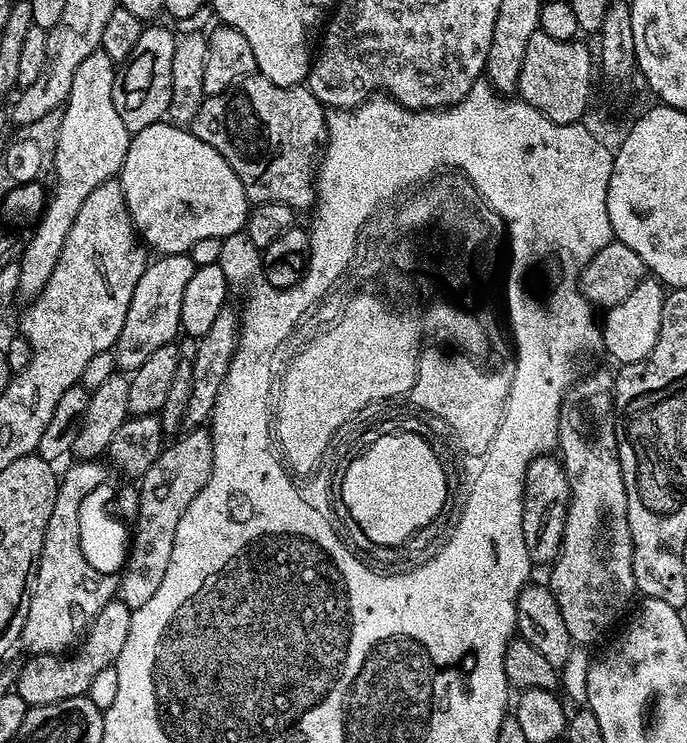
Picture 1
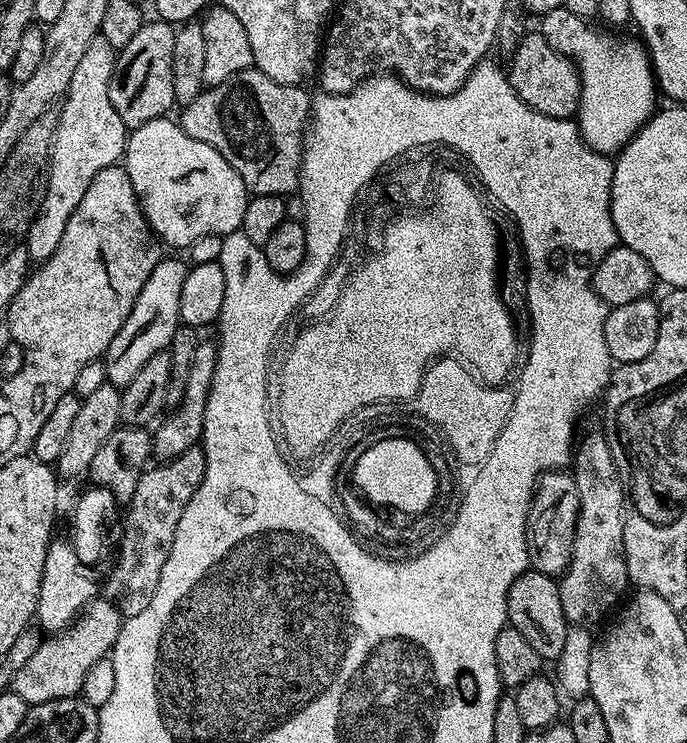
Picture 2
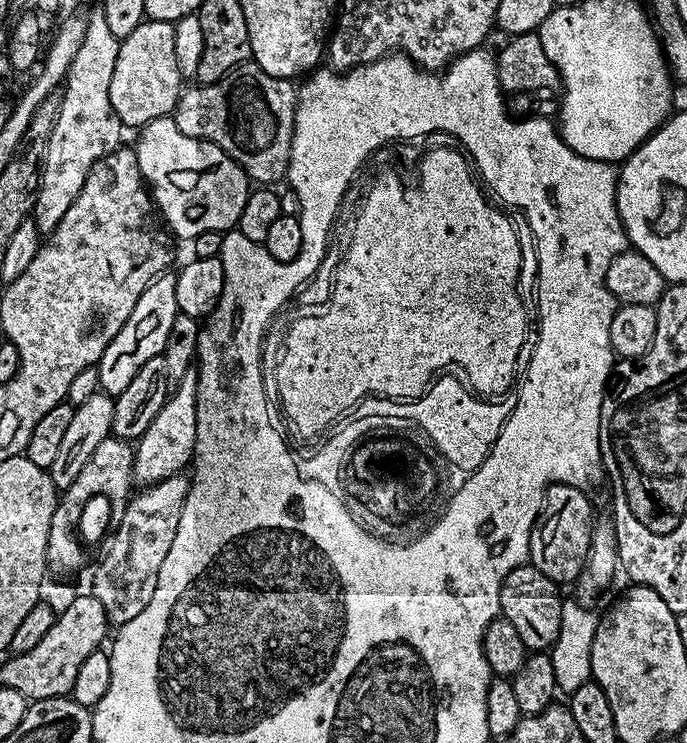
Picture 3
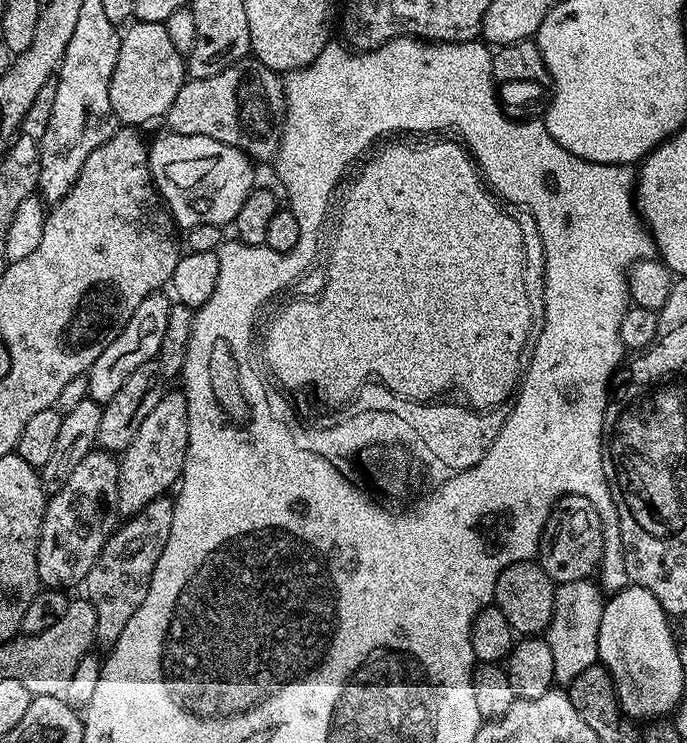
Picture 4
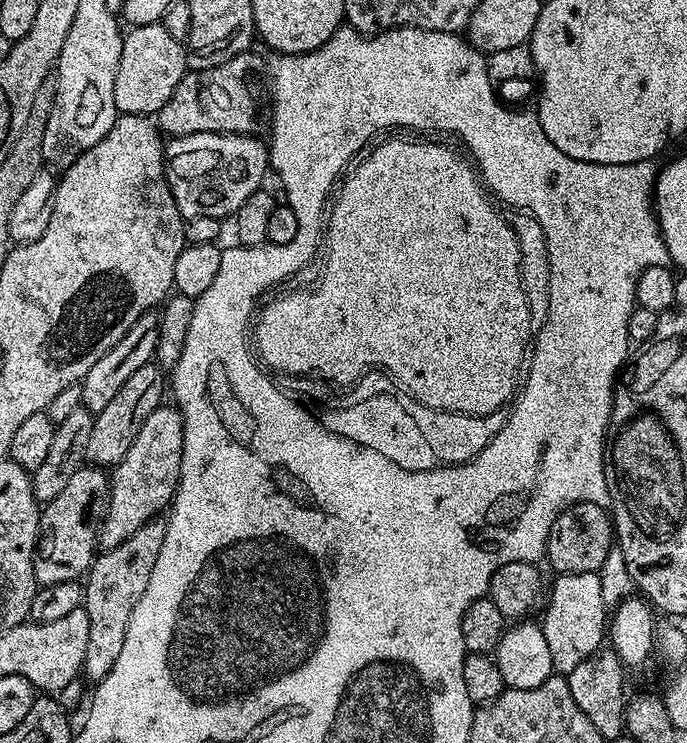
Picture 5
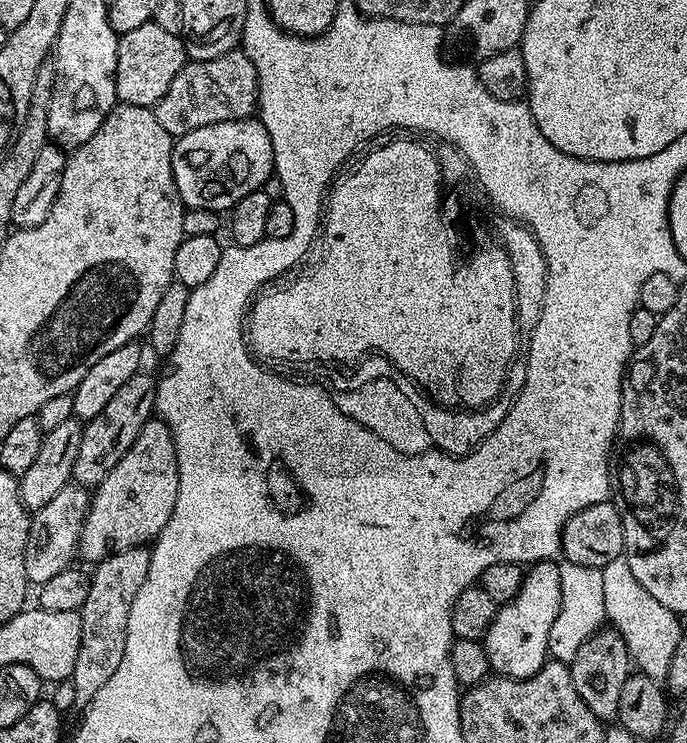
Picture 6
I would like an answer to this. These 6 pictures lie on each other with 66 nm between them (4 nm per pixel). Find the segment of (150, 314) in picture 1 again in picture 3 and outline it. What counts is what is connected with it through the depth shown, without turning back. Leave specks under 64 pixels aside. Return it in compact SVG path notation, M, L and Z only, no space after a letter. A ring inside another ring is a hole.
M169 270L161 272L142 290L142 298L138 298L138 306L134 306L134 314L126 318L126 326L114 334L114 342L106 346L99 364L96 365L98 378L100 379L100 391L115 398L130 386L134 374L150 362L150 358L161 355L166 346L166 337L170 335L170 325L178 312L178 298L174 298L174 286L176 285L176 272Z

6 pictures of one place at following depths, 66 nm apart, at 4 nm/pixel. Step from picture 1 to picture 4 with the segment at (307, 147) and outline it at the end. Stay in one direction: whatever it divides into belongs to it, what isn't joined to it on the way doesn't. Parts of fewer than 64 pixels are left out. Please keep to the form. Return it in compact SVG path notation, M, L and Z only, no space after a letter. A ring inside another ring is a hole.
M245 58L218 74L210 74L210 78L185 79L184 85L178 90L178 98L174 98L170 106L166 123L171 131L178 134L214 138L226 146L241 148L253 161L271 161L280 149L284 109L284 82L281 73L270 70L261 60Z

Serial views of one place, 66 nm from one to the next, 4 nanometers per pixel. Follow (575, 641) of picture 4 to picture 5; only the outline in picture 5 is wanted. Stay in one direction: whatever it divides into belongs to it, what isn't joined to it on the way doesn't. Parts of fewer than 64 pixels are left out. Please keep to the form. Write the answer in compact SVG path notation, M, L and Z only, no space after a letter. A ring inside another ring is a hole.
M588 572L558 576L550 594L550 606L541 621L541 628L549 647L552 669L567 676L575 666L584 662L590 654L599 651L608 626L608 607L604 599L588 596Z

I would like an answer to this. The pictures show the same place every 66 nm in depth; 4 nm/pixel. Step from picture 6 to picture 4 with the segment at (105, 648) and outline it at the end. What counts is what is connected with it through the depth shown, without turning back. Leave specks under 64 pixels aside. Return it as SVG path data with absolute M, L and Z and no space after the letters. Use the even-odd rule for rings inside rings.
M161 498L150 502L141 512L129 516L124 525L116 533L109 535L104 542L104 549L98 554L94 566L86 581L86 598L94 606L96 615L96 640L111 646L118 638L122 638L122 630L126 630L126 622L134 618L134 610L146 602L146 590L150 590L150 578L154 574L154 566L158 566L158 558L162 558L162 550L166 550L166 538L170 538L170 525L174 522L173 501Z

